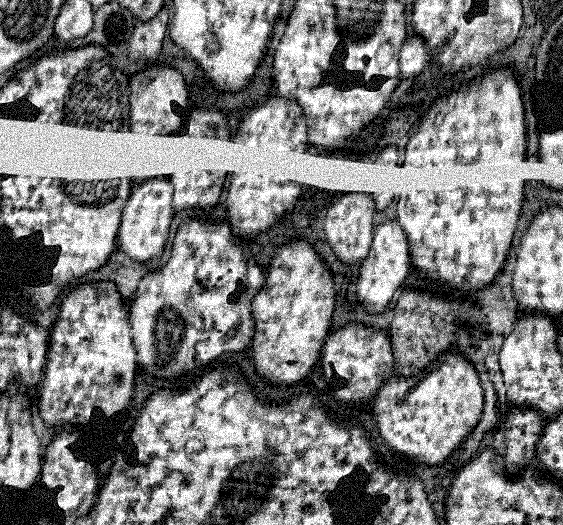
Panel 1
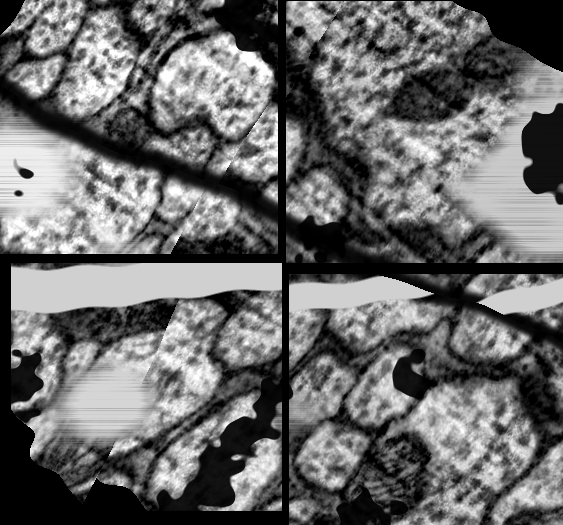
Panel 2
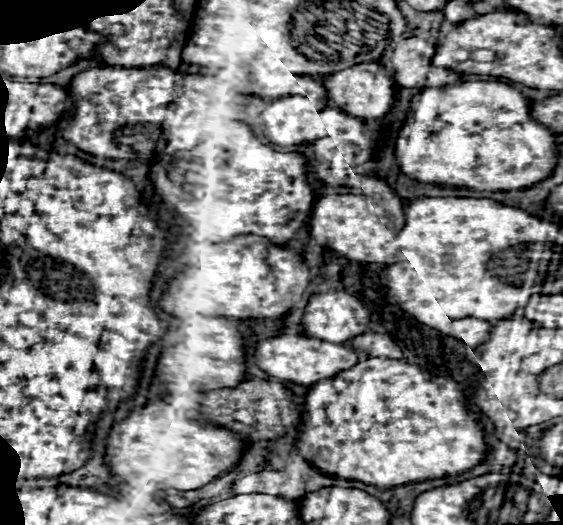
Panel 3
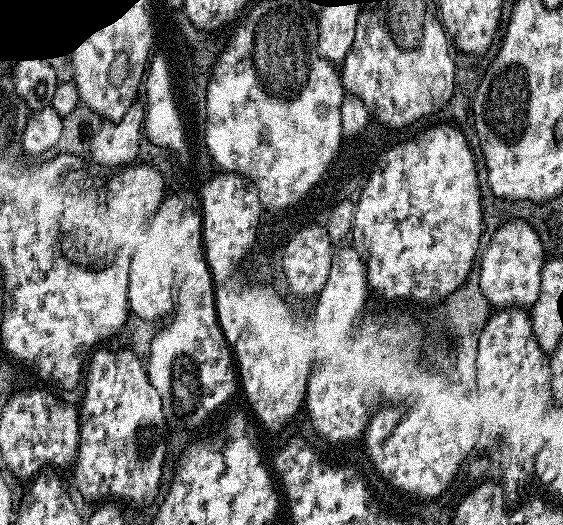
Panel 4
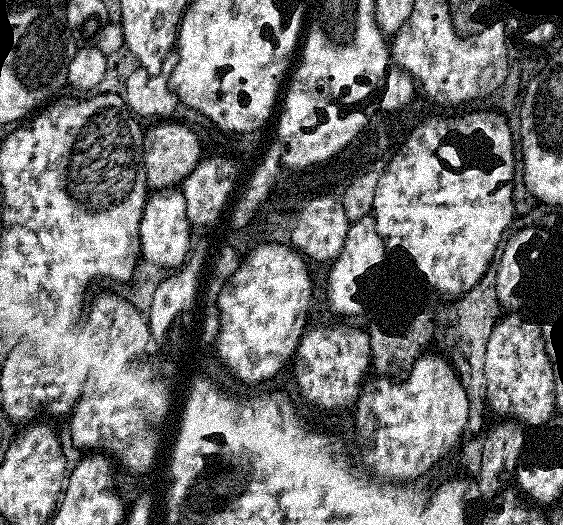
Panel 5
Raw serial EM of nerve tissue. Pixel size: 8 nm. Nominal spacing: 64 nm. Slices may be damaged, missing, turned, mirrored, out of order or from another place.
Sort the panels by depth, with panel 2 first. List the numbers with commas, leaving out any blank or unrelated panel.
2, 1, 4, 3, 5

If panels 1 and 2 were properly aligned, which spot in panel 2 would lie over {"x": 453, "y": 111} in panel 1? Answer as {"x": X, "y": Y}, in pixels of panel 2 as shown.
{"x": 64, "y": 246}

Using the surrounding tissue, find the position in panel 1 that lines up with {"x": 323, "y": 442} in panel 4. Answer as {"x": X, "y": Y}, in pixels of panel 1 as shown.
{"x": 332, "y": 409}

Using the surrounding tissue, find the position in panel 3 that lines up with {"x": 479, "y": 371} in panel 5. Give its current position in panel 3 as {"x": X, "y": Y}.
{"x": 225, "y": 494}

